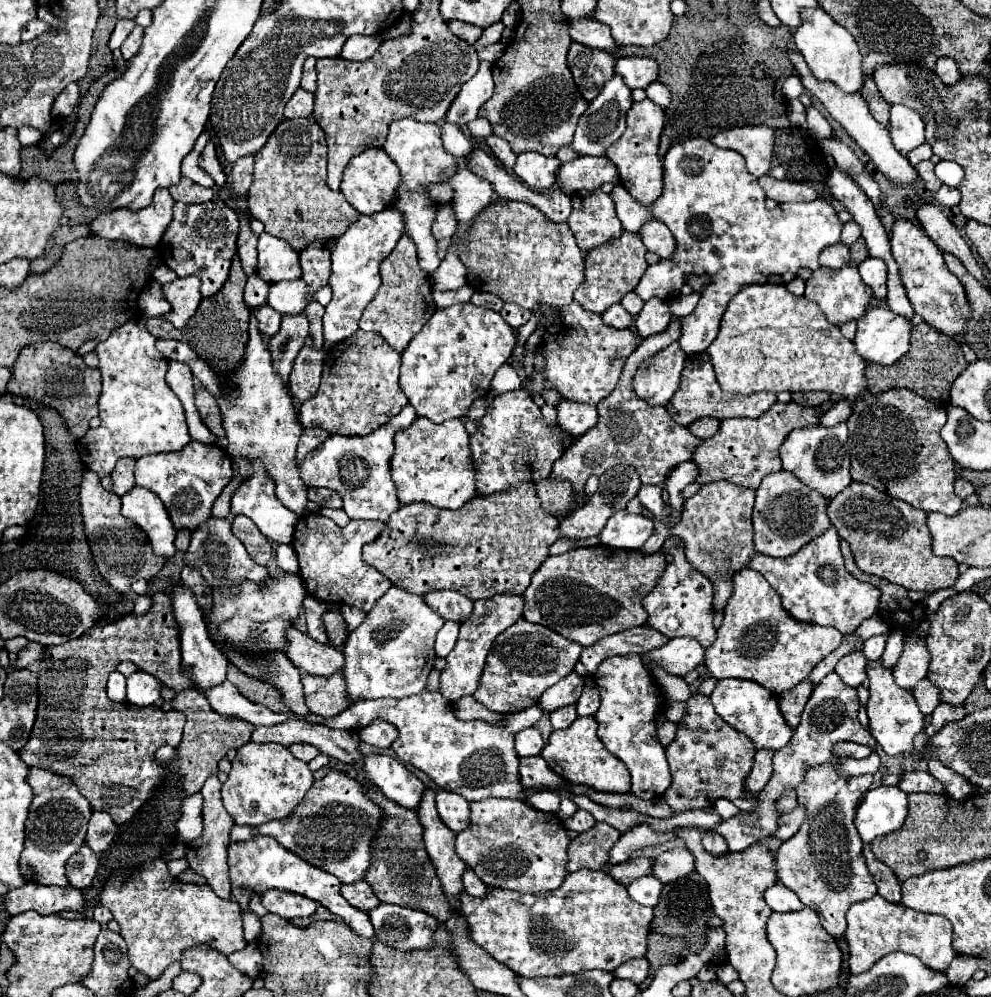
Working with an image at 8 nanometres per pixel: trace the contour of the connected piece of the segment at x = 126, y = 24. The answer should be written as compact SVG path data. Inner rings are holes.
M118 21L116 23L116 27L114 27L114 31L112 31L112 37L110 37L110 41L108 41L108 47L114 51L114 49L118 49L122 43L124 43L124 39L130 35L130 31L134 29L134 21Z

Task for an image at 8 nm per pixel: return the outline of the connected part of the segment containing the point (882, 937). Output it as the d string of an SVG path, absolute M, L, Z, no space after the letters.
M874 895L866 901L854 903L846 917L848 917L846 919L848 927L844 937L850 949L848 967L852 975L860 975L868 971L878 959L894 951L916 955L926 967L934 971L946 971L950 961L956 957L952 949L952 925L948 919L940 915L912 911L904 905L894 905L882 899L880 895Z

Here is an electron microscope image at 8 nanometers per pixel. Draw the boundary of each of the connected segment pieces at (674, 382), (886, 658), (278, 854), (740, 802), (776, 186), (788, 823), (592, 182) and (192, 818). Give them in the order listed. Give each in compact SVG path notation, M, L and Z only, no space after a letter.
M678 343L644 359L632 379L634 393L648 405L666 405L680 385L680 371L685 367L686 353Z
M892 631L888 635L888 643L886 643L886 649L884 649L884 655L882 655L882 664L885 667L892 668L896 665L898 657L902 653L902 645L904 645L902 639L904 639L904 635L896 633L896 631Z
M256 835L252 841L238 843L228 849L228 865L230 865L230 879L232 879L232 895L240 903L240 907L248 907L250 893L264 893L268 889L282 889L282 891L292 891L298 895L304 895L308 899L314 899L316 903L322 903L330 913L342 917L342 921L356 931L358 935L372 937L374 929L368 919L368 913L358 911L352 907L342 895L340 895L340 879L334 879L334 875L312 867L310 863L298 859L294 853L282 849L274 839Z
M694 693L688 699L688 713L678 723L676 739L666 747L666 757L672 771L672 785L662 795L662 799L676 813L710 809L716 799L730 799L742 813L750 813L760 799L760 793L750 793L744 789L746 775L754 765L754 743L746 735L738 735L730 725L722 723L716 715L708 697Z
M764 175L758 179L760 187L766 191L766 197L778 201L778 203L794 203L794 201L814 201L818 199L818 193L804 183L794 183L794 181L776 181L770 175Z
M798 805L794 811L790 811L790 813L784 813L784 815L780 815L778 817L778 829L776 829L776 839L780 839L780 841L786 841L786 839L790 839L798 829L800 829L800 823L802 823L802 819L806 817L806 809L802 807L802 805Z
M578 157L570 163L564 163L558 169L556 179L558 179L556 183L562 189L570 191L580 191L580 189L594 191L602 183L612 183L612 185L620 183L614 163L610 163L606 157Z
M194 793L182 801L180 821L178 821L178 835L182 841L190 843L202 831L202 795Z

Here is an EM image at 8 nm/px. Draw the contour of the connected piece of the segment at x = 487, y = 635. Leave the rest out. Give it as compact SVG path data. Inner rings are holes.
M504 593L504 595L496 595L492 599L474 601L474 611L460 625L460 637L458 637L454 649L450 651L450 655L446 657L446 667L440 673L440 693L448 701L454 703L460 697L472 695L478 689L480 675L484 669L484 661L486 661L486 655L488 655L496 635L500 635L510 625L514 625L522 617L522 611L524 611L524 597L522 595Z

